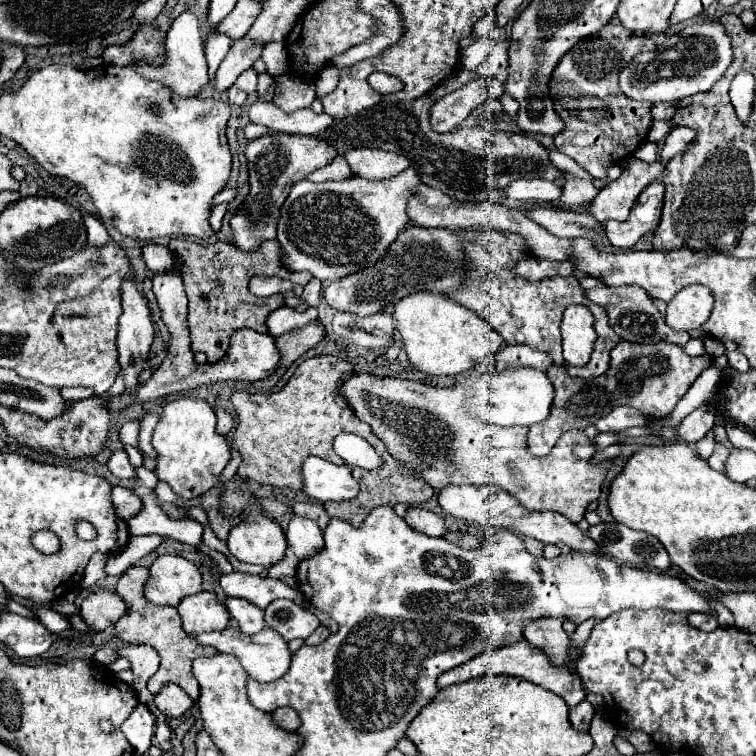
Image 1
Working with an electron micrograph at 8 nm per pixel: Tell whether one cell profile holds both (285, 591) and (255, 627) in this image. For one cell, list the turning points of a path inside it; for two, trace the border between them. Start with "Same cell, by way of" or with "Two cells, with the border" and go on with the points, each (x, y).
Two cells, with the border (227, 597), (238, 597), (246, 599), (248, 600), (248, 602), (251, 602), (252, 604), (258, 606), (258, 608), (265, 610)

